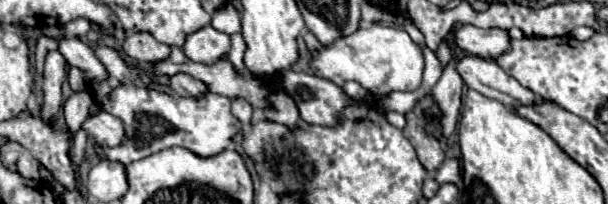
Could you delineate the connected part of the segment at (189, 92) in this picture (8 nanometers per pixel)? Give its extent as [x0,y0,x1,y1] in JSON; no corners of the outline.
[169,72,205,96]

